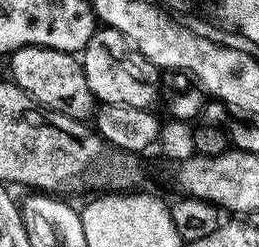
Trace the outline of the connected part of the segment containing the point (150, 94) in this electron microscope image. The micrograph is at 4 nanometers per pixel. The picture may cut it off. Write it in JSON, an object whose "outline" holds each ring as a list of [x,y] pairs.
{"outline":[[[103,25],[81,52],[85,81],[99,103],[133,105],[133,109],[154,108],[161,95],[161,75],[146,59],[133,54],[127,38],[117,29]]]}

